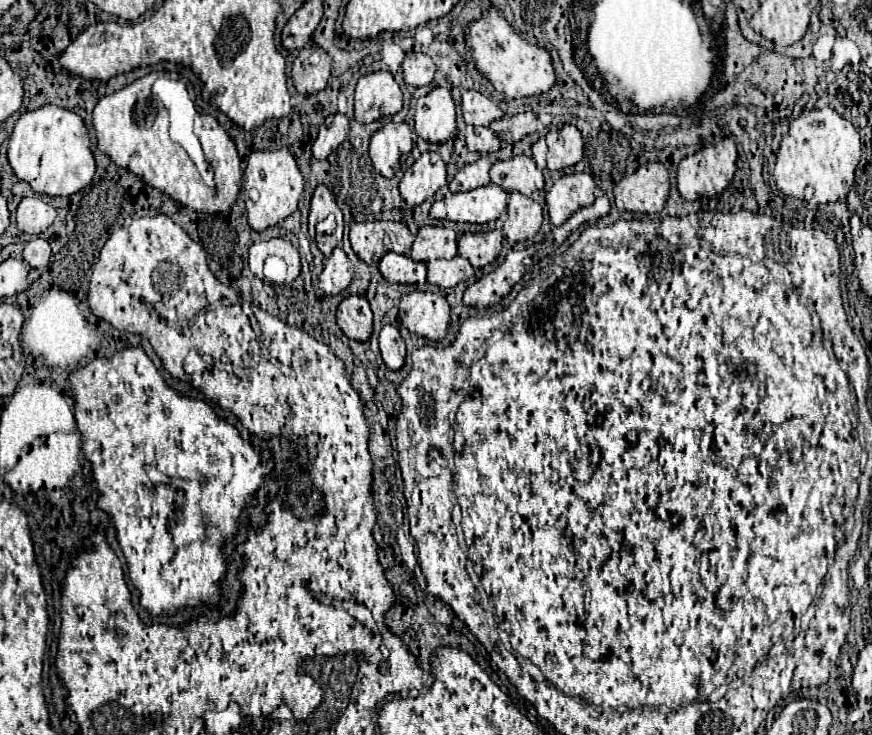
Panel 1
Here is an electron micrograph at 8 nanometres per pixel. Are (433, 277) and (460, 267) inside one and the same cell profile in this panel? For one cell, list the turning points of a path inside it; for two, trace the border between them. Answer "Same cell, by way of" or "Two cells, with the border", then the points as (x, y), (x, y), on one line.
Same cell, by way of (444, 266)

